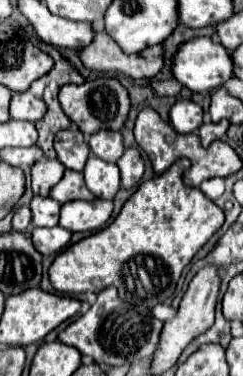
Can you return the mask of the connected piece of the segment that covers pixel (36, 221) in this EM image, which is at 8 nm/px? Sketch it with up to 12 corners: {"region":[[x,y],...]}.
{"region":[[33,196],[31,226],[49,228],[59,222],[59,202]]}

